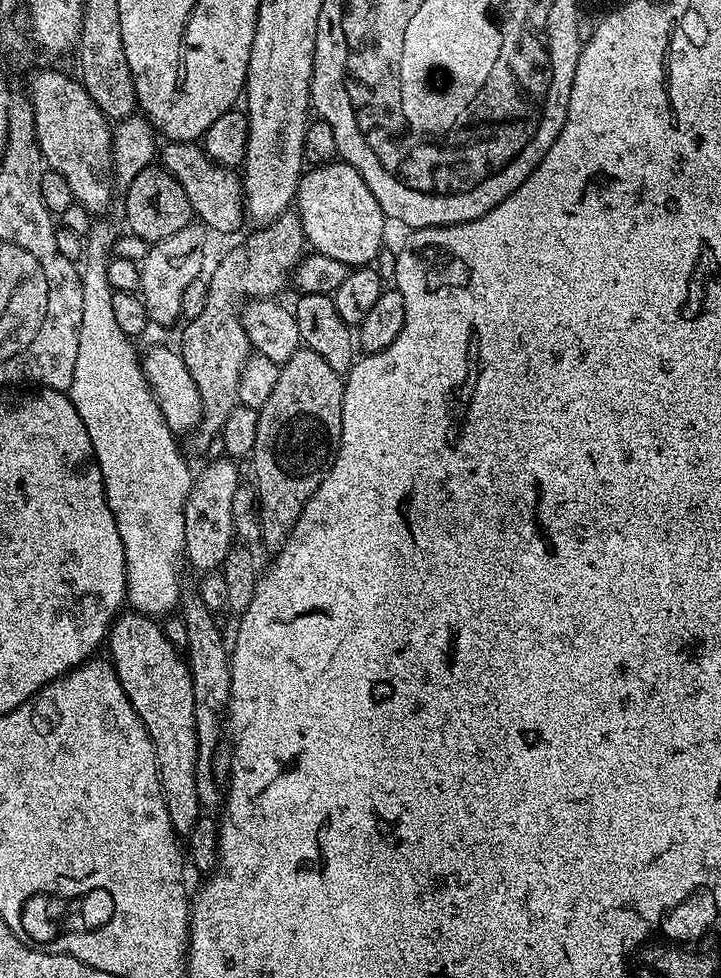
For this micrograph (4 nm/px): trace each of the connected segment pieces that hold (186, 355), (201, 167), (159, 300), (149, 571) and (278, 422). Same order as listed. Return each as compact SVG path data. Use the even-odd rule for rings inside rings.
M289 210L287 212L283 212L280 216L275 216L272 220L267 221L263 226L257 227L260 228L257 232L252 232L248 237L245 238L241 244L236 244L232 249L229 250L228 253L225 254L224 257L221 258L220 261L216 264L216 269L212 272L212 277L207 277L206 283L208 286L208 297L206 298L206 307L198 313L198 318L194 318L193 320L187 321L183 326L184 328L184 337L180 340L180 345L178 345L178 351L183 358L187 370L189 370L190 374L193 376L194 385L198 388L198 394L201 396L201 418L199 424L195 427L194 431L191 433L190 438L192 438L192 448L196 452L204 452L208 447L211 446L212 440L217 439L220 427L226 422L226 418L230 414L230 410L234 410L238 403L238 378L242 374L242 366L248 360L250 353L253 351L253 346L251 342L248 340L248 335L246 334L246 330L242 326L242 322L240 321L240 317L238 315L238 304L236 308L236 300L243 301L245 298L272 298L277 294L276 291L279 290L280 287L283 286L284 283L289 283L290 277L295 273L297 264L300 263L301 260L304 259L306 255L306 249L309 247L308 239L306 238L306 234L302 230L302 222L300 221L300 215L297 214L294 210Z
M173 140L159 149L159 163L186 190L195 219L205 229L216 232L236 232L240 223L246 220L244 206L244 185L241 177L233 169L216 164L204 153L199 143L186 140ZM236 175L236 176L235 176Z
M199 223L187 224L178 234L155 241L149 247L146 258L140 265L139 297L144 301L149 321L156 324L172 324L181 319L182 294L190 282L201 279L204 268L205 229Z
M104 290L85 291L82 302L82 326L78 330L78 359L74 361L74 382L68 387L67 394L72 399L72 405L78 410L78 418L82 418L82 426L86 426L86 434L90 434L90 442L94 446L94 454L98 466L102 470L102 482L104 483L104 493L108 499L110 510L114 514L114 522L118 526L118 534L122 538L122 550L126 554L126 586L128 587L127 603L131 611L140 612L143 616L153 618L164 618L177 611L180 603L182 585L180 585L180 572L176 569L176 563L184 556L184 535L186 534L186 522L184 521L184 507L186 498L192 489L194 479L193 469L188 469L188 464L184 461L184 456L180 453L180 448L176 445L177 433L166 424L162 410L156 401L148 380L144 376L141 368L141 357L132 349L133 341L124 331L118 327L118 322L114 318L114 306L111 295Z
M302 346L285 364L280 365L274 391L258 409L258 438L254 438L250 457L253 476L251 479L254 481L256 498L260 506L260 534L263 543L268 543L272 550L279 549L287 540L306 502L314 494L314 490L322 486L324 476L336 459L336 450L340 447L342 434L343 397L344 380L341 373L330 370L330 365L318 358L314 350Z

